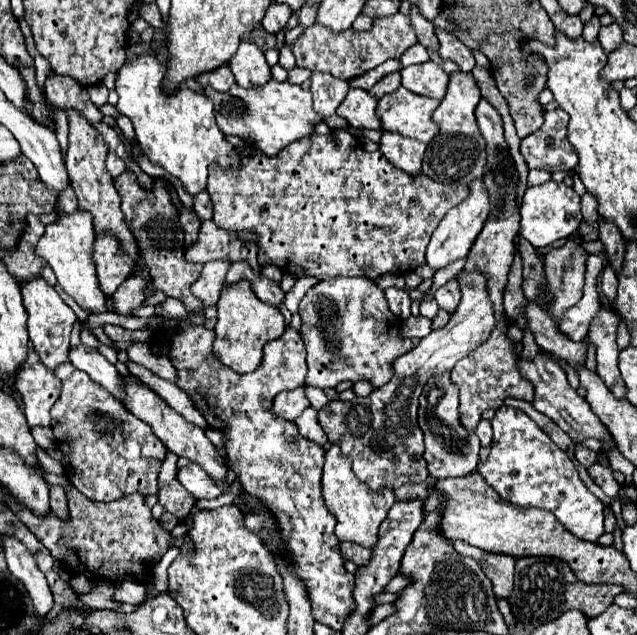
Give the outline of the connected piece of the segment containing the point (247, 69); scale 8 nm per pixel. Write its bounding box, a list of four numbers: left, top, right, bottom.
[230,41,272,87]

